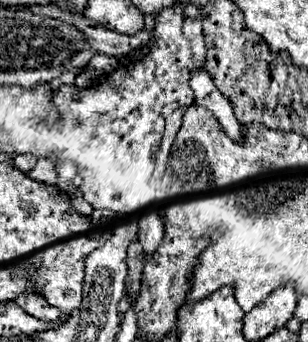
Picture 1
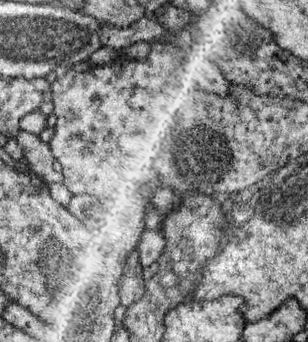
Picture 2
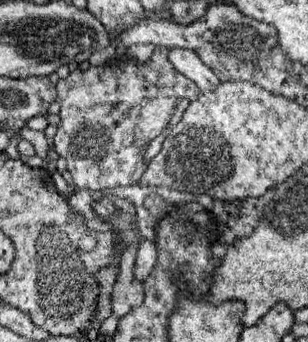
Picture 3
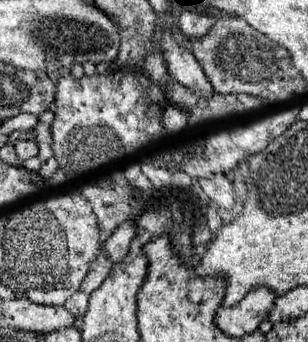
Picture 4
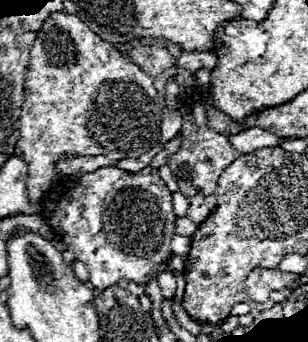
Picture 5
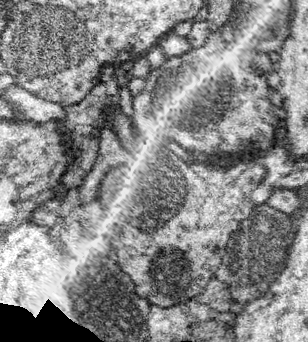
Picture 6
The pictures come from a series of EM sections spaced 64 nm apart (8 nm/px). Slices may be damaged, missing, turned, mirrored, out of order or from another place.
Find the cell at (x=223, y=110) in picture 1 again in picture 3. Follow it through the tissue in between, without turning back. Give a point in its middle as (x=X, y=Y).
(x=186, y=60)

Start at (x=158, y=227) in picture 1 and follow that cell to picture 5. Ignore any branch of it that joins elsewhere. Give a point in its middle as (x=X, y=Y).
(x=250, y=138)

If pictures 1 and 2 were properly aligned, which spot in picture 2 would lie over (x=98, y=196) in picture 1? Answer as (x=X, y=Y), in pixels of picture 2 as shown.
(x=76, y=181)

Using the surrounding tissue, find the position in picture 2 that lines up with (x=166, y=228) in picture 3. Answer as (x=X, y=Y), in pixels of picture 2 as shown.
(x=174, y=226)

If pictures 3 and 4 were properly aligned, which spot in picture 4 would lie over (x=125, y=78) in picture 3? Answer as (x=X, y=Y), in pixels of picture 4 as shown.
(x=132, y=88)

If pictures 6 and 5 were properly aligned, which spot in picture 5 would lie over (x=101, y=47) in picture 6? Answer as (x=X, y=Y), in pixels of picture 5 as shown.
(x=232, y=226)

